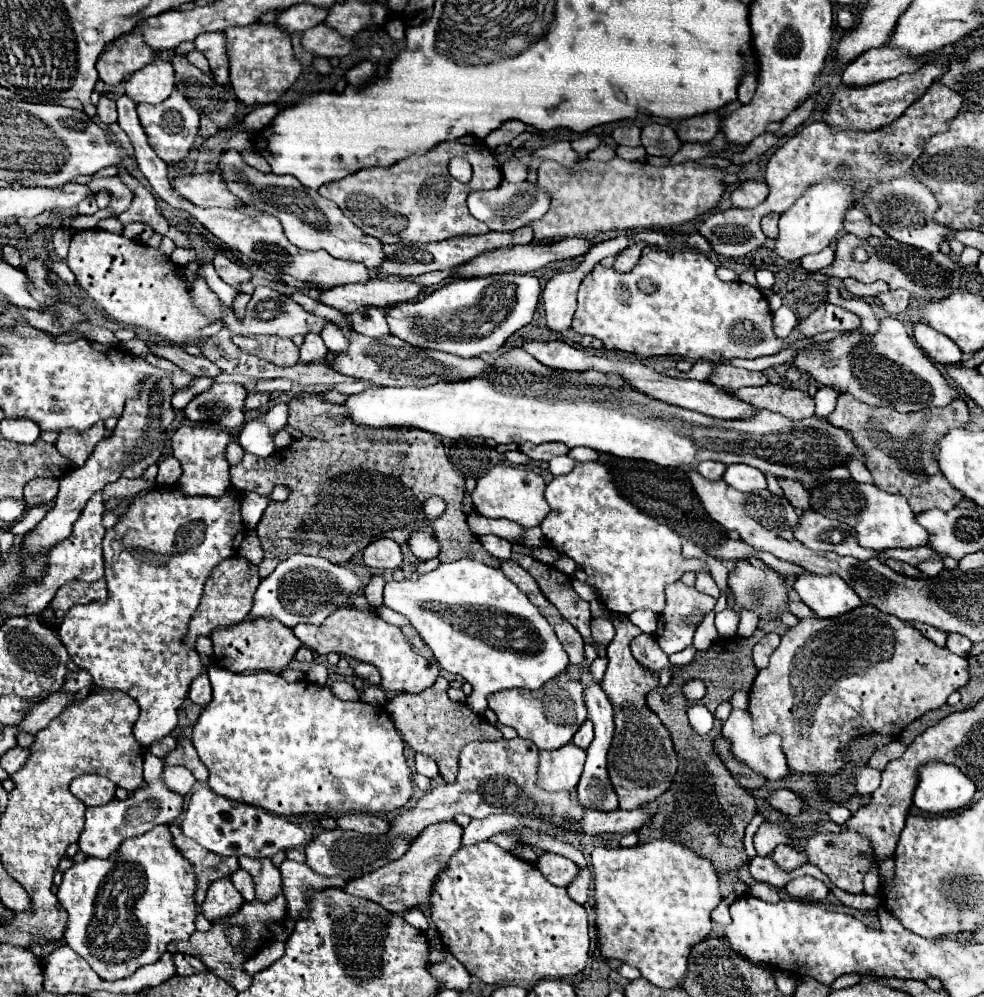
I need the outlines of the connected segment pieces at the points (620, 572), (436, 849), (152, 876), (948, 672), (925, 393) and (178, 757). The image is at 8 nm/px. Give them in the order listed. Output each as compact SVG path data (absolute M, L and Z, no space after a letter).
M576 462L572 472L556 476L546 486L546 502L550 504L550 514L540 524L544 540L560 554L570 556L578 566L582 566L588 584L598 590L600 602L612 614L628 616L640 608L662 612L664 584L680 580L686 572L710 572L702 560L686 560L682 556L682 538L672 528L656 522L618 494L612 470L604 462Z
M454 820L432 824L430 828L424 828L424 832L420 832L416 842L410 846L410 850L402 858L382 866L370 876L350 880L342 890L350 896L372 900L394 914L402 914L406 908L414 908L418 904L428 902L432 882L436 880L438 872L446 866L446 860L462 846L460 840L462 840L462 828Z
M156 826L156 828L152 828L152 830L146 832L146 834L140 834L140 836L136 836L136 838L124 840L124 844L120 844L120 848L118 848L112 856L108 856L108 858L104 858L104 860L102 860L102 858L86 858L86 860L80 862L80 864L72 864L72 866L64 872L62 884L58 886L58 892L56 892L58 902L60 902L60 904L66 908L66 912L68 912L68 922L66 922L66 930L64 930L64 940L66 940L66 944L68 944L74 952L78 952L78 954L92 966L92 970L94 970L102 980L120 980L120 978L126 978L126 976L130 976L132 972L136 972L140 966L154 964L154 962L166 952L166 946L168 946L170 942L188 940L188 938L196 932L194 920L196 920L196 916L198 916L198 912L200 912L200 908L198 908L198 904L196 904L196 896L194 896L196 884L198 884L198 882L196 882L194 868L192 868L190 860L184 858L184 856L178 852L178 848L174 846L172 834L170 834L168 826Z
M864 604L838 618L806 618L794 628L788 628L778 650L770 658L770 666L760 670L752 684L748 712L756 736L768 736L770 732L782 736L782 750L788 760L790 776L836 776L846 764L844 746L848 746L848 740L870 732L884 732L900 738L910 722L946 704L946 698L954 690L966 686L968 680L968 658L956 656L948 648L934 646L910 624Z
M884 318L874 336L840 336L828 342L828 352L804 350L794 360L798 370L808 372L818 384L830 386L836 392L850 392L860 402L872 406L892 406L898 412L916 412L934 406L948 406L960 394L946 382L938 366L908 336L904 324L896 318Z
M180 738L176 750L168 752L168 756L164 760L166 760L168 766L186 766L196 776L198 782L208 780L208 770L204 768L200 758L196 756L196 750L194 750L194 746L188 738Z

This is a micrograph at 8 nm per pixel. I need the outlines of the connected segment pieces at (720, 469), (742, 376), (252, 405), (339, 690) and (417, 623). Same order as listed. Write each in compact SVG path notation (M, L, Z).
M702 462L698 466L700 474L704 474L704 478L722 478L722 474L726 472L726 464L720 462Z
M726 362L716 364L708 380L712 384L728 390L728 392L734 392L734 390L744 388L744 386L764 386L764 384L768 384L768 378L762 372L750 372L750 370L734 368L732 364L726 364Z
M254 392L254 394L248 394L246 398L246 408L248 410L258 410L262 408L264 404L270 402L270 394L260 394L260 392Z
M334 682L332 692L342 700L358 700L358 690L348 682Z
M464 558L450 564L440 564L434 572L428 572L418 580L388 582L384 586L384 604L410 620L446 672L460 674L474 686L474 692L466 698L466 704L476 714L486 712L488 694L508 688L542 688L544 682L556 678L558 672L568 668L568 656L538 608L510 578L504 576L500 568L486 566L478 560Z

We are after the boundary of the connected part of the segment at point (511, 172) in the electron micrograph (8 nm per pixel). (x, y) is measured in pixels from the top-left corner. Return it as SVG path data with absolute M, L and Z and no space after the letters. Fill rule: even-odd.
M506 162L502 164L502 174L508 182L524 182L528 176L528 166L522 162Z

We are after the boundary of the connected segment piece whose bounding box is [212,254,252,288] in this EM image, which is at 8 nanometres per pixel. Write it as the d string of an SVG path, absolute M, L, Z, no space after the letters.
M216 254L212 262L214 262L214 268L216 268L218 276L220 276L226 284L230 284L230 286L234 286L234 288L238 288L242 282L248 282L248 280L252 278L252 274L250 274L246 268L242 268L240 264L228 260L224 254Z

